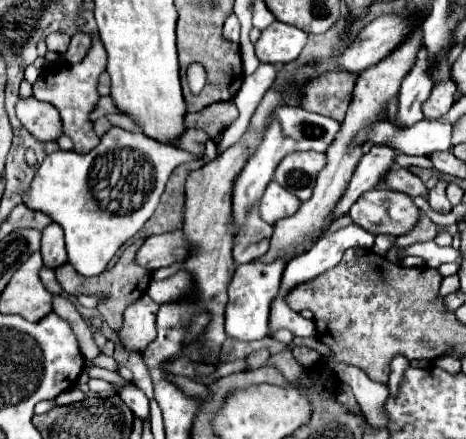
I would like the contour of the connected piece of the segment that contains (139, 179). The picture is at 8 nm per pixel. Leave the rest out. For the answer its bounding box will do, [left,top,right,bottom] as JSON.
[24,127,196,277]

